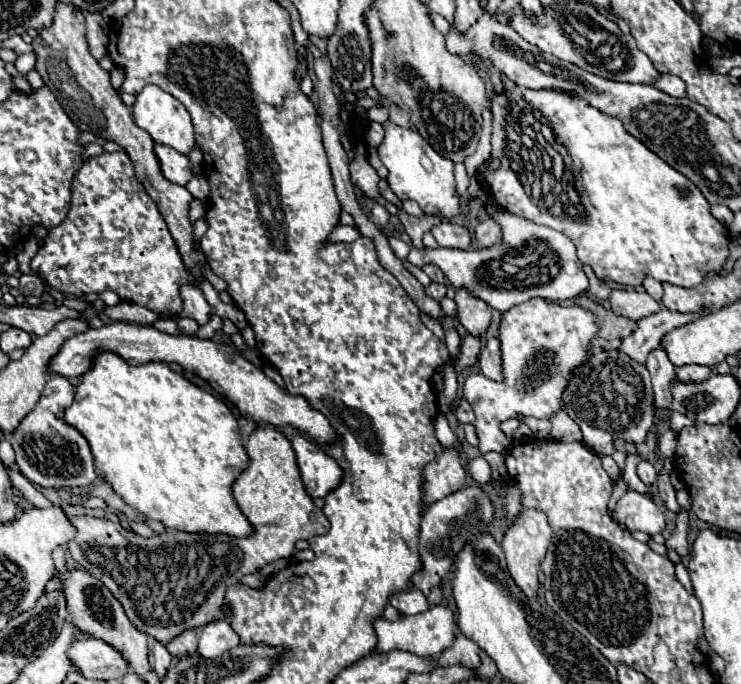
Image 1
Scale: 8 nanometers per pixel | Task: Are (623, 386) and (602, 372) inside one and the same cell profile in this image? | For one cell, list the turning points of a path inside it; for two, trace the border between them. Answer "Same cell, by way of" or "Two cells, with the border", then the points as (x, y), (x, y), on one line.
Same cell, by way of (618, 382), (614, 369)

